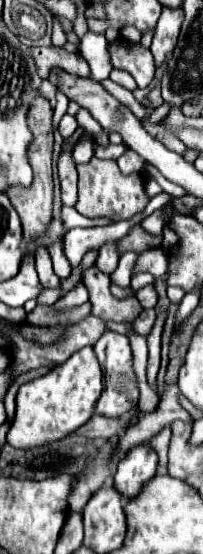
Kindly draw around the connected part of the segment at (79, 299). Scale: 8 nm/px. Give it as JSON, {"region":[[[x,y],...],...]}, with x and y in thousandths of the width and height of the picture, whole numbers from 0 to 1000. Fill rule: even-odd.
{"region":[[[389,511],[360,525],[320,529],[291,543],[271,543],[271,547],[261,547],[261,558],[300,565],[300,561],[320,561],[320,558],[360,558],[360,554],[409,551],[429,540],[438,540],[429,522],[419,522],[419,514],[409,514],[409,511]]]}

